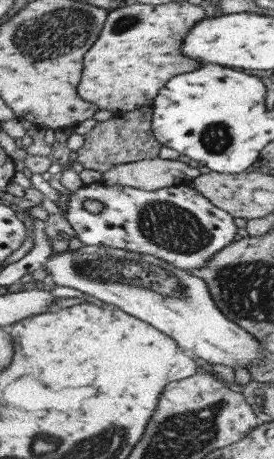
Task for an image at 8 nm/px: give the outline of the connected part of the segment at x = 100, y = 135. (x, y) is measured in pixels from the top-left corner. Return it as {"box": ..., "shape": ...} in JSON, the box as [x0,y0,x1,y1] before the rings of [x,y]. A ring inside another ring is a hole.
{"box":[77,106,162,173],"shape":[[[141,106],[131,111],[118,112],[106,121],[96,125],[84,134],[84,143],[77,152],[77,162],[87,169],[105,173],[114,165],[135,163],[155,159],[162,145],[152,130],[152,106]]]}

